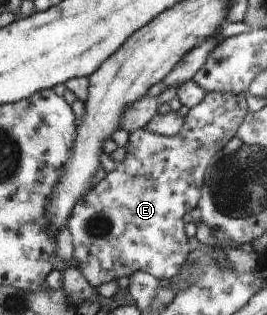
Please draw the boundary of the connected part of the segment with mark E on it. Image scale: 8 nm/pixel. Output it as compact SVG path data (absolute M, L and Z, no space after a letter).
M209 92L185 115L185 123L177 135L165 137L145 128L129 134L123 161L117 162L113 171L107 172L93 189L77 201L66 223L73 238L73 259L89 285L99 287L113 279L131 277L135 272L149 273L160 282L179 275L192 250L183 230L186 224L183 215L197 207L201 197L199 187L211 157L229 143L248 111L245 94Z

